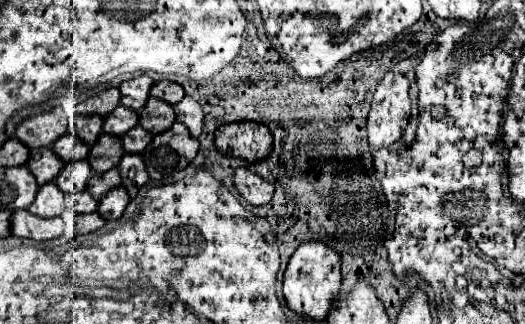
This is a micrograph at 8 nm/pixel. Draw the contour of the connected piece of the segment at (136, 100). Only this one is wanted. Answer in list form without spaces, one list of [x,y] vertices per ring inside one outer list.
[[[138,76],[138,78],[132,78],[132,80],[126,80],[120,84],[120,102],[126,106],[126,108],[132,108],[132,110],[142,110],[148,96],[150,96],[150,88],[152,88],[154,80],[150,76]]]

